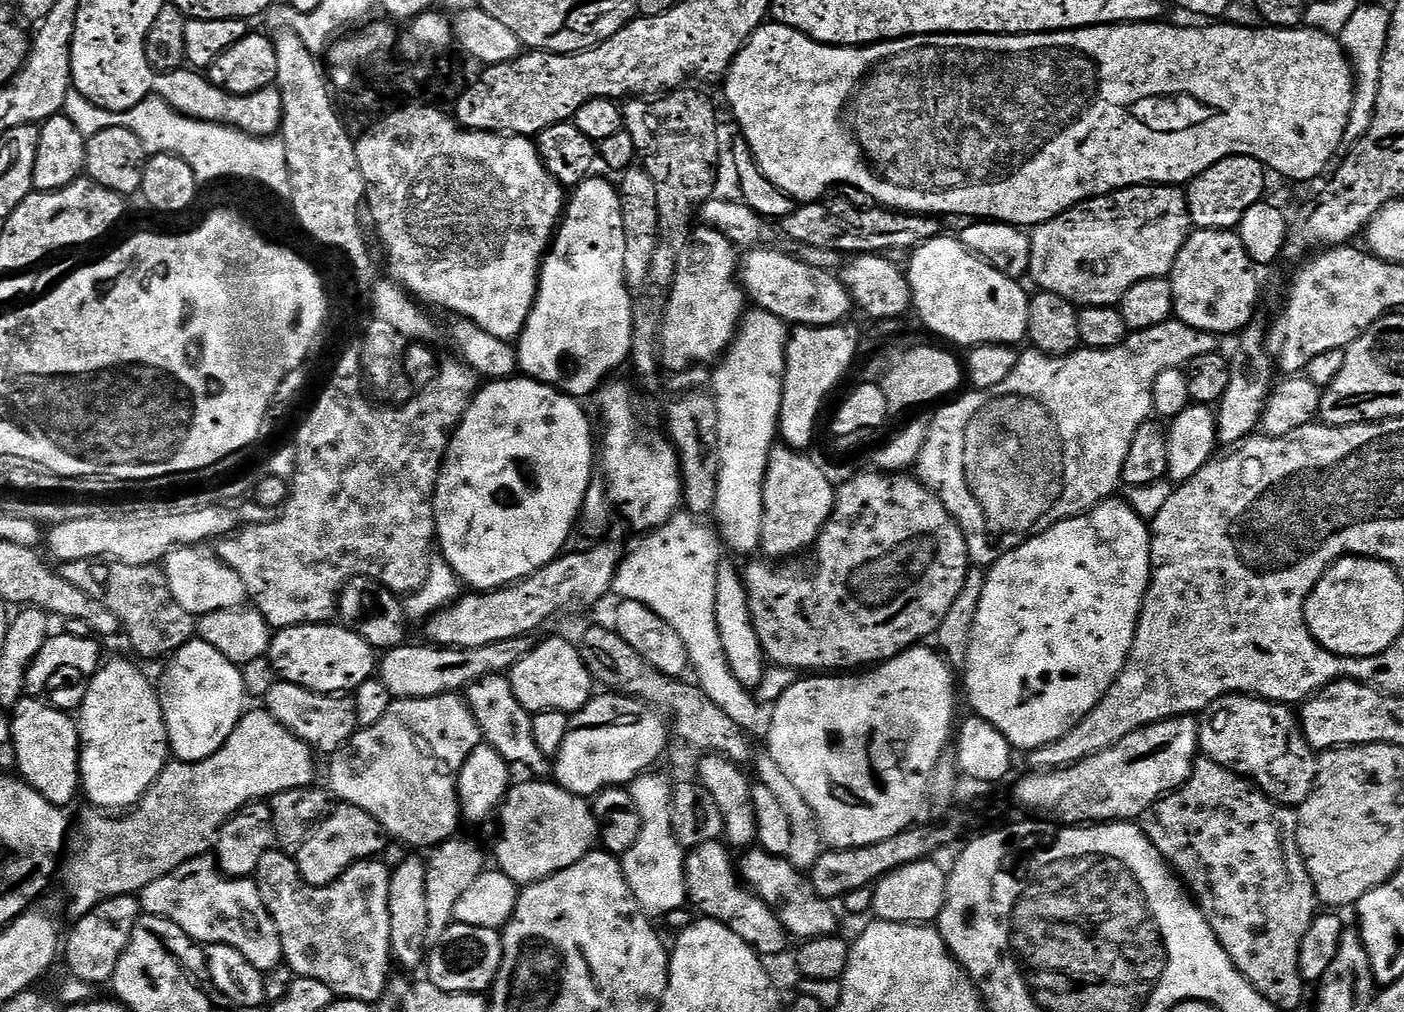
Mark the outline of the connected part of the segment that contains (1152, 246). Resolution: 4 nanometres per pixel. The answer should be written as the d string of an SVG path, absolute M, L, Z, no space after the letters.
M1136 184L1132 188L1120 188L1117 192L1111 192L1105 196L1096 196L1093 200L1084 200L1081 204L1075 204L1070 210L1035 225L1030 232L1032 241L1030 242L1030 270L1028 276L1030 280L1037 284L1035 287L1039 291L1058 294L1058 298L1066 298L1070 303L1080 308L1089 308L1090 306L1110 308L1119 305L1120 300L1126 294L1126 290L1130 290L1130 286L1134 286L1138 282L1146 282L1150 278L1171 277L1172 267L1182 250L1182 246L1188 241L1189 232L1188 197L1183 187L1170 184Z

